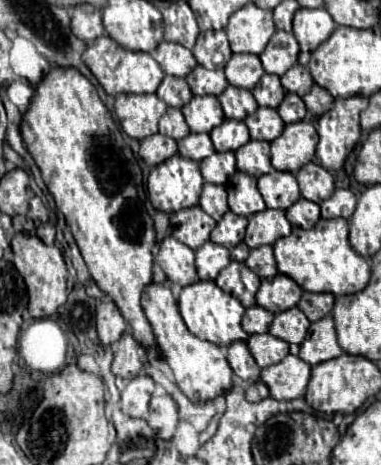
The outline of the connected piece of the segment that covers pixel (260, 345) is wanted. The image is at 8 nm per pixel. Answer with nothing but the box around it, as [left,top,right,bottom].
[248,333,288,367]

